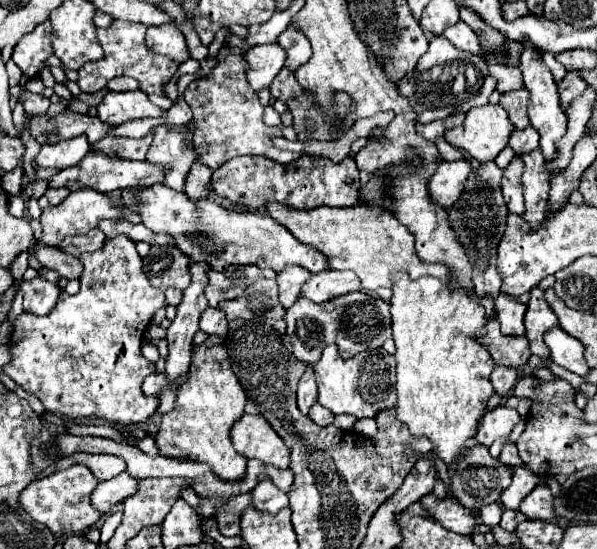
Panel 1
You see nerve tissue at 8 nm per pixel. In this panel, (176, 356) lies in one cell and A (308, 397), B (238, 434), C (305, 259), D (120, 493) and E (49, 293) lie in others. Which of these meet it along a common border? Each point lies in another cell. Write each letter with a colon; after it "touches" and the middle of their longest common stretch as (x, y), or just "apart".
A: apart
B: apart
C: touches (201, 261)
D: apart
E: apart

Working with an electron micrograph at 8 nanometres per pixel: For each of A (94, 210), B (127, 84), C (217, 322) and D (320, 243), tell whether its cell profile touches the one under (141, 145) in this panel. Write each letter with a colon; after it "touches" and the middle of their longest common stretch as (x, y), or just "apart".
A: apart
B: apart
C: apart
D: apart

